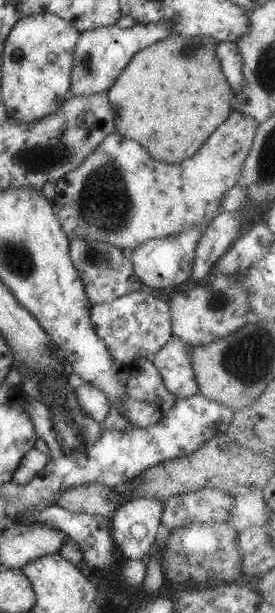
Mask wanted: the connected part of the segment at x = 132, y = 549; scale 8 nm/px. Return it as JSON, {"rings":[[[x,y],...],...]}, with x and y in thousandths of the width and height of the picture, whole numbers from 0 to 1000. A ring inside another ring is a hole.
{"rings":[[[495,812],[444,819],[404,850],[422,892],[465,914],[542,910],[564,891],[600,819],[567,812]]]}

